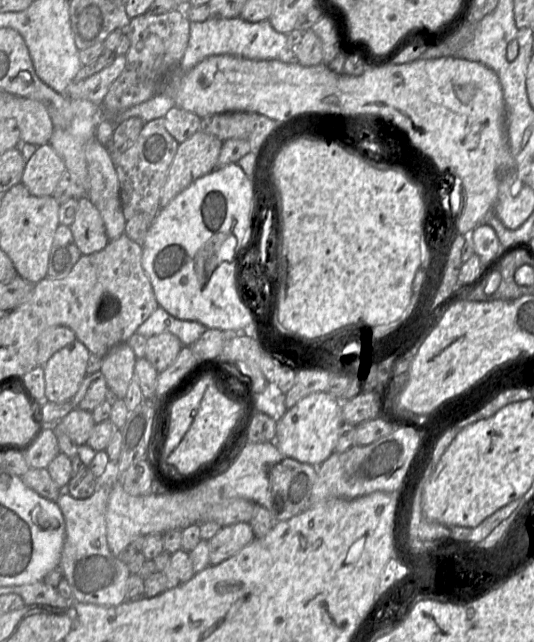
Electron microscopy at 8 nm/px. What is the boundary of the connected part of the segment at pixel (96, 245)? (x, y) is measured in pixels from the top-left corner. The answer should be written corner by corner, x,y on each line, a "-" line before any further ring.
88,197
79,199
78,210
70,229
82,255
99,252
109,243
103,218

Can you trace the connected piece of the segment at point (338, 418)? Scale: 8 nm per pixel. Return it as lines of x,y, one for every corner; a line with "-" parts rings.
314,392
299,400
277,421
275,444
287,457
319,467
335,451
343,424
342,403
327,392

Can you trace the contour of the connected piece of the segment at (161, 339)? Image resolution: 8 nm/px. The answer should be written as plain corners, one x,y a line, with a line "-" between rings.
161,333
147,338
144,358
160,373
176,360
182,348
177,336

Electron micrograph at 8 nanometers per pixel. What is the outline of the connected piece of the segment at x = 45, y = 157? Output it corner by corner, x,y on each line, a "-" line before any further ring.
40,145
26,162
21,184
35,197
52,196
65,171
63,159
51,145

